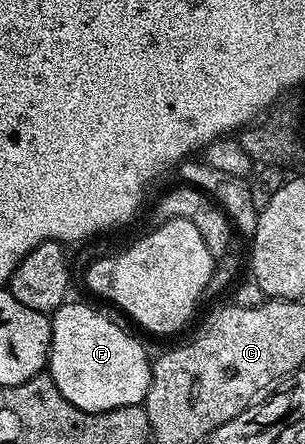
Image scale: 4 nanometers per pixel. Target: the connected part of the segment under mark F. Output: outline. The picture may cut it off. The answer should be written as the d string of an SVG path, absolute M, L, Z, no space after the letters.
M67 300L51 319L49 373L57 392L77 408L90 414L137 406L146 399L151 383L152 359L127 330L83 302Z

